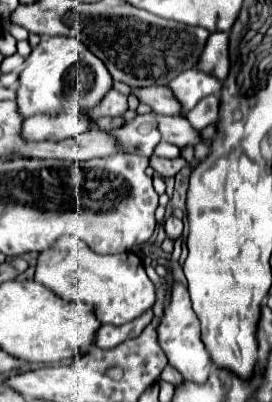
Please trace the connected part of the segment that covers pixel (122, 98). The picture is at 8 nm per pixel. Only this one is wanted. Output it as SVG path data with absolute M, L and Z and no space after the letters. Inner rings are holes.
M111 89L103 101L99 105L95 105L93 109L85 111L85 109L75 109L75 111L83 111L87 115L91 115L91 119L97 119L97 117L103 117L103 115L123 115L127 111L127 95Z

